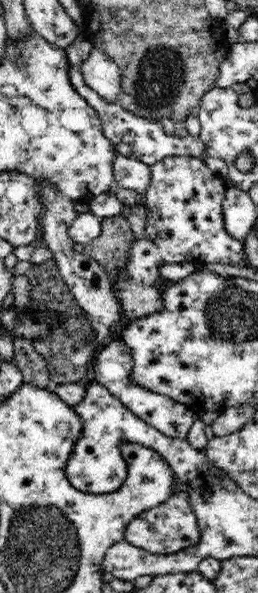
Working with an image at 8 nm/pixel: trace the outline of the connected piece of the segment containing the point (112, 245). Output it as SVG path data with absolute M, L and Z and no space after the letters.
M123 217L102 218L103 232L90 244L82 244L83 254L89 259L98 261L108 273L121 269L120 261L129 249L134 234L131 226Z

